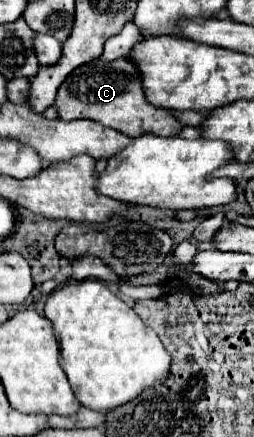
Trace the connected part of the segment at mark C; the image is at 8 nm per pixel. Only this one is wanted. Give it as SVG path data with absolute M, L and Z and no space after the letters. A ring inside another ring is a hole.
M97 58L79 66L59 86L55 106L59 110L61 120L75 118L97 120L103 126L121 130L129 138L135 138L137 134L143 132L153 132L159 136L177 136L183 128L183 124L171 114L171 110L157 108L145 98L141 72L131 58L119 58L113 62Z

